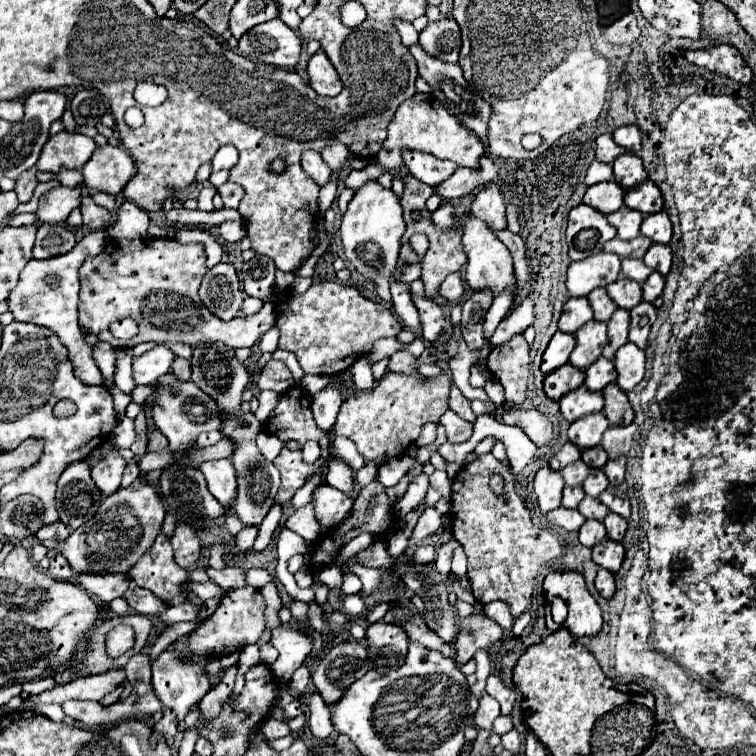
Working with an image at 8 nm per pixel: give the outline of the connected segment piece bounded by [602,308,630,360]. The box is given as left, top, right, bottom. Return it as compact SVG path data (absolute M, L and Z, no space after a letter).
M618 308L608 320L608 344L604 346L602 352L604 358L614 360L616 350L628 342L628 328L630 328L630 312Z

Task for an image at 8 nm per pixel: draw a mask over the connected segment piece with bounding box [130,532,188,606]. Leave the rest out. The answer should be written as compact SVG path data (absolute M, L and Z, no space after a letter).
M160 532L146 556L142 556L130 570L130 576L140 588L148 588L160 600L170 602L170 606L184 604L188 600L188 570L174 562L172 546Z

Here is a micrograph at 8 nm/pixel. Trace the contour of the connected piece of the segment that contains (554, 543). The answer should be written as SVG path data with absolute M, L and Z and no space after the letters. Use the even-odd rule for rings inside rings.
M492 454L480 456L474 462L462 466L452 484L450 520L452 534L464 546L468 556L468 578L474 598L482 604L504 600L510 606L514 618L524 614L530 606L532 584L538 570L544 564L562 558L564 548L550 530L542 530L532 524L530 512L516 494L510 466L502 464ZM492 472L498 472L506 482L502 498L496 498L488 488L488 476Z

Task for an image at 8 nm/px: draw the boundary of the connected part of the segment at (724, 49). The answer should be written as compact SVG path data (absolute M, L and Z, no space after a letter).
M720 44L706 50L696 50L696 52L684 52L684 58L690 64L708 68L710 72L716 72L716 74L724 74L730 80L736 80L740 84L752 82L750 66L744 62L740 52L736 52L736 48L732 48L730 44Z

